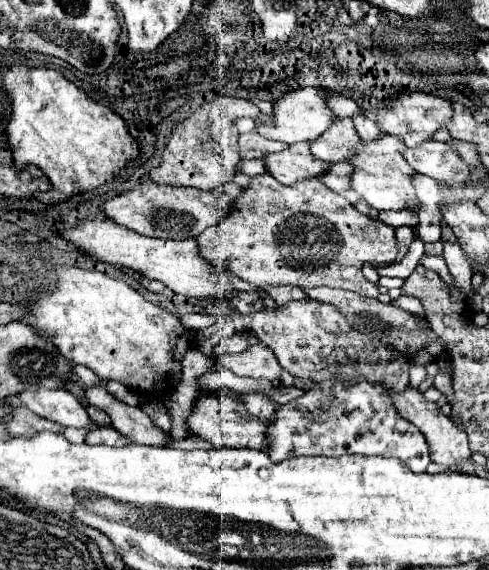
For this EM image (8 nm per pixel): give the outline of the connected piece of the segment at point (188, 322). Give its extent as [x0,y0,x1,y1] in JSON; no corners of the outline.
[180,314,218,332]

